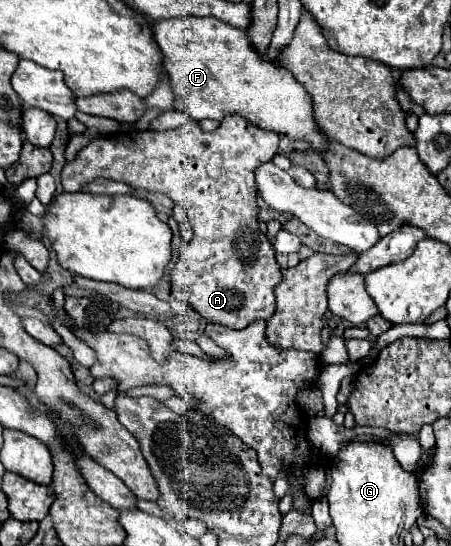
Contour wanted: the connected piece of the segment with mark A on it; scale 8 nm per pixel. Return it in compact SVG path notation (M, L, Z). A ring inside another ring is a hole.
M240 114L226 116L218 130L202 132L196 120L190 120L174 130L146 130L146 132L120 132L114 136L94 138L88 146L84 146L76 160L66 164L62 170L62 186L66 192L80 192L84 184L94 182L98 178L124 182L134 188L164 192L176 204L184 206L188 222L194 228L194 238L184 244L180 260L172 272L172 288L174 296L182 302L190 302L196 314L204 318L208 324L222 324L228 328L246 328L254 324L254 320L268 320L274 314L274 286L282 280L282 272L276 264L276 252L268 242L266 234L258 228L258 204L256 204L256 182L254 170L270 162L278 148L278 134L270 130L262 130L256 124L250 124Z

